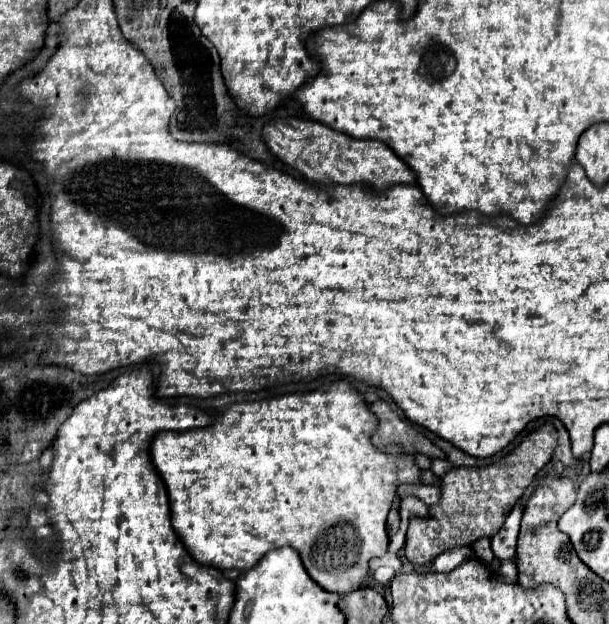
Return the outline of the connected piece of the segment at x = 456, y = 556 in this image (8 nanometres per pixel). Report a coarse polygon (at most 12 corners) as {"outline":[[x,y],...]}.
{"outline":[[470,546],[455,547],[429,565],[431,573],[451,571],[473,557]]}

